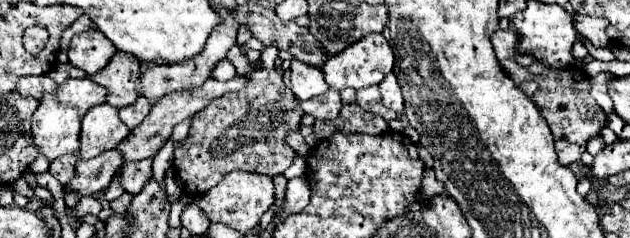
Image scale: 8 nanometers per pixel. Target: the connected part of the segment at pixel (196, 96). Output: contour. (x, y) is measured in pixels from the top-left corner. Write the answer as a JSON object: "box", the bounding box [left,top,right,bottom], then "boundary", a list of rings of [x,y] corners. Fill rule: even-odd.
{"box":[117,76,247,162],"boundary":[[[235,76],[235,78],[227,80],[227,82],[219,82],[219,80],[215,80],[215,78],[209,78],[203,86],[199,86],[199,88],[193,90],[193,92],[181,92],[181,94],[165,96],[163,100],[159,100],[159,102],[151,108],[149,116],[147,116],[137,128],[133,128],[133,130],[129,132],[129,136],[127,136],[125,140],[121,140],[121,144],[117,144],[117,150],[119,150],[121,158],[123,158],[123,162],[153,158],[153,156],[157,154],[157,150],[171,138],[171,130],[173,130],[179,122],[183,122],[185,118],[189,118],[189,116],[193,116],[195,112],[203,110],[211,100],[223,96],[225,92],[241,90],[245,84],[247,84],[247,78],[245,78],[245,76]]]}

